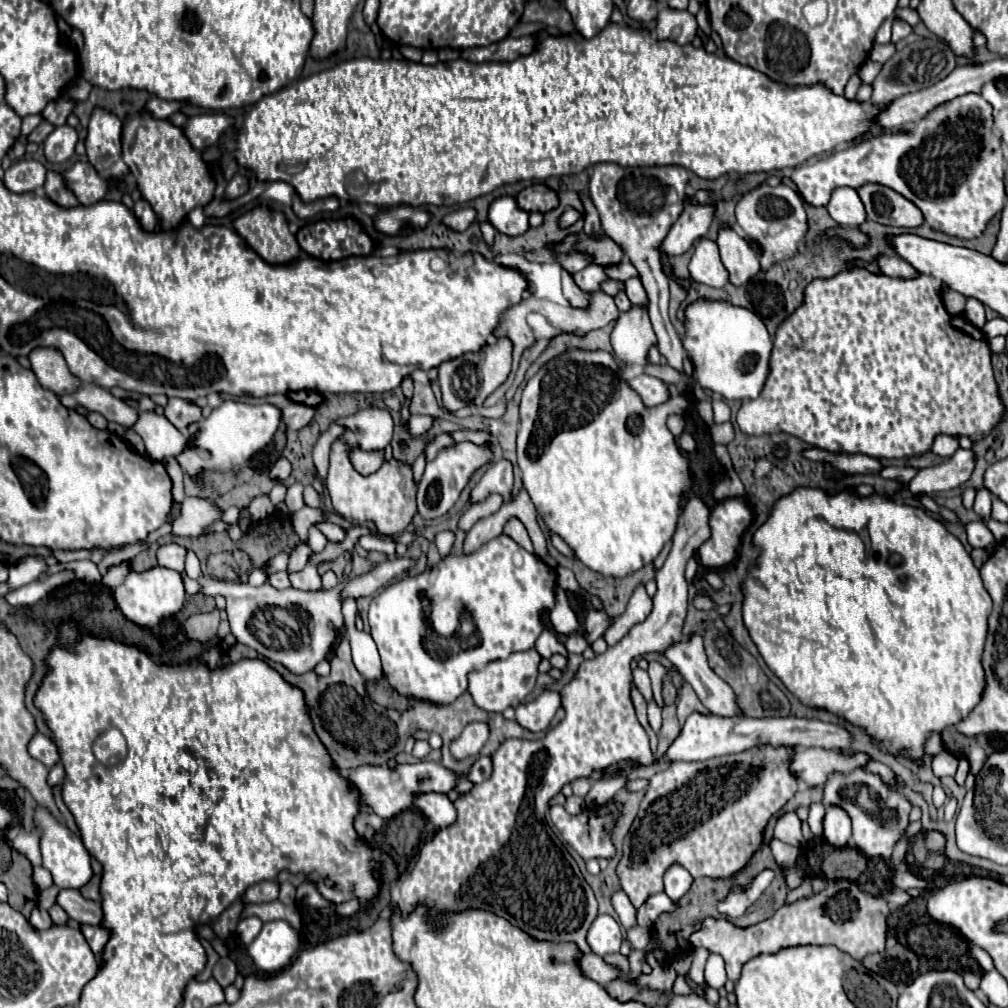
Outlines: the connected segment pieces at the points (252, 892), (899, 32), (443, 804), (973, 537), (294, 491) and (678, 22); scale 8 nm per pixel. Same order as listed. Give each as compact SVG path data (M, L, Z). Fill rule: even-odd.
M276 881L258 883L256 887L250 887L244 893L244 901L246 903L266 903L266 901L274 901L276 897L278 897L278 885L276 885Z
M896 21L894 27L892 27L892 43L898 43L902 37L910 35L912 33L912 27L908 23L902 23L902 21Z
M422 795L416 799L416 807L426 815L430 823L436 827L450 827L456 823L456 807L446 795Z
M972 521L966 525L966 533L968 533L968 541L972 547L980 547L986 549L990 545L996 545L996 539L992 535L992 531L986 527L984 521Z
M295 483L288 487L288 495L286 495L284 503L286 503L286 507L290 512L294 513L305 506L303 489L304 487L300 483Z
M664 7L658 13L658 25L656 25L656 37L658 39L672 39L678 45L688 45L696 37L698 25L696 17L688 11L672 11Z

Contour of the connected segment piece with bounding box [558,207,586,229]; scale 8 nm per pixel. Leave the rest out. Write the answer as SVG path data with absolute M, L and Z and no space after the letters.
M568 207L562 215L560 215L560 221L558 221L558 225L562 227L562 229L568 229L568 227L572 227L578 219L584 219L586 217L586 213L582 213L582 211L576 211L574 207Z

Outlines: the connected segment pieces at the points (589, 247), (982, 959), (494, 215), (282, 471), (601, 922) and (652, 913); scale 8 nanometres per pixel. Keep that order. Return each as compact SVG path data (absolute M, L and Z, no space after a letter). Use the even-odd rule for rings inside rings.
M568 237L556 251L570 253L574 247L578 251L586 251L586 253L594 255L598 265L614 265L614 263L620 263L620 259L622 259L622 249L616 247L616 243L612 243L608 237L602 237L602 239Z
M971 946L970 955L972 955L973 959L978 961L978 964L983 968L983 970L990 971L995 968L991 957L983 949L977 946Z
M500 197L490 205L490 223L504 235L518 237L524 235L530 225L528 225L528 213L522 211L516 205L514 197Z
M280 457L280 459L274 463L274 467L272 467L272 471L270 471L270 477L272 477L274 481L284 481L288 475L290 475L290 461L288 461L286 457Z
M598 915L588 931L588 943L598 955L618 953L622 945L622 929L618 921L610 915Z
M654 893L640 905L640 909L638 909L638 925L644 927L644 929L650 929L660 913L672 911L672 909L674 909L674 901L668 899L666 893Z

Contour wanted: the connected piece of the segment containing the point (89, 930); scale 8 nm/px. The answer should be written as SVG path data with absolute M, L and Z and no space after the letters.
M84 925L82 933L90 947L92 947L92 951L98 955L102 951L104 943L108 941L108 931L102 929L102 926Z

